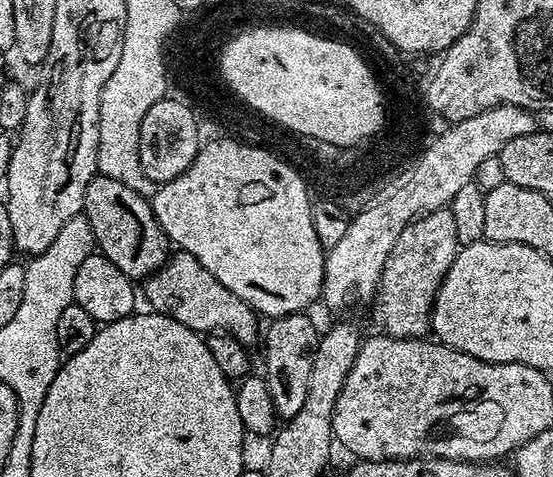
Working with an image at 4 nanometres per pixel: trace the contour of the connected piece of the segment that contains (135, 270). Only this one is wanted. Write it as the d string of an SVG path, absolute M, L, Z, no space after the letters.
M96 175L85 191L82 216L87 218L89 227L93 231L98 252L107 257L109 263L113 263L113 267L120 269L126 277L146 279L167 264L169 242L161 223L157 221L157 215L153 211L150 200L141 196L137 191L125 187L125 183L117 183L108 177Z

